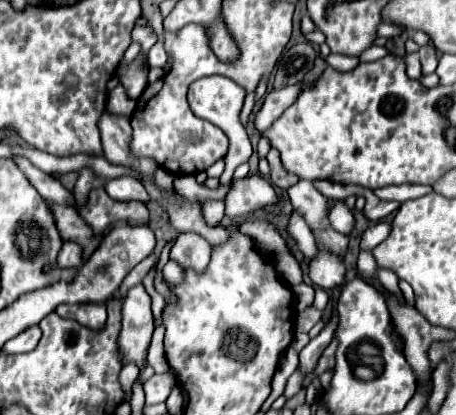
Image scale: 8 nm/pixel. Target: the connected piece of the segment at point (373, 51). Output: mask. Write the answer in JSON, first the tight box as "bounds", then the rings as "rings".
{"bounds":[359,45,389,62],"rings":[[[372,45],[361,54],[359,59],[361,62],[372,62],[385,57],[387,54],[389,51],[386,47]]]}

